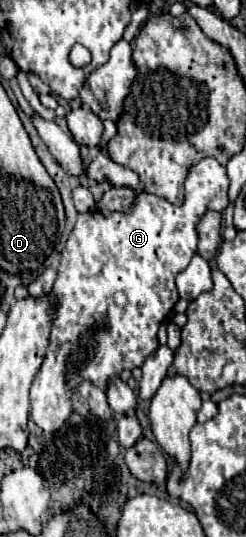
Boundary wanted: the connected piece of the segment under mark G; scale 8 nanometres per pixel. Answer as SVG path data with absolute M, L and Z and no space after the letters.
M205 158L201 160L199 164L195 164L191 170L189 170L189 176L185 180L185 202L183 206L173 206L169 204L167 200L155 196L155 194L147 194L147 192L141 192L137 194L135 198L135 204L131 206L129 212L111 212L109 216L103 216L99 210L97 212L87 212L87 214L79 214L77 218L77 224L61 252L61 266L57 270L57 280L53 284L53 298L51 298L51 312L53 312L53 322L51 322L51 336L49 336L49 346L47 346L47 356L43 360L43 366L39 370L39 378L35 376L33 380L33 386L31 386L31 420L45 432L45 434L53 434L55 430L61 430L67 420L71 418L73 414L73 392L79 388L79 384L83 382L91 382L95 386L99 386L101 390L107 390L109 386L109 380L119 376L125 368L127 370L133 370L137 366L143 364L143 360L159 346L157 342L157 330L159 330L159 324L163 322L163 318L173 310L173 306L177 304L179 296L177 296L177 288L175 288L175 276L187 268L187 264L191 262L191 258L197 254L197 244L199 244L199 234L197 234L197 224L199 224L199 218L209 212L209 210L215 210L215 212L223 212L225 206L227 206L227 188L229 188L229 178L227 178L227 172L225 172L225 166L217 164L215 158Z

